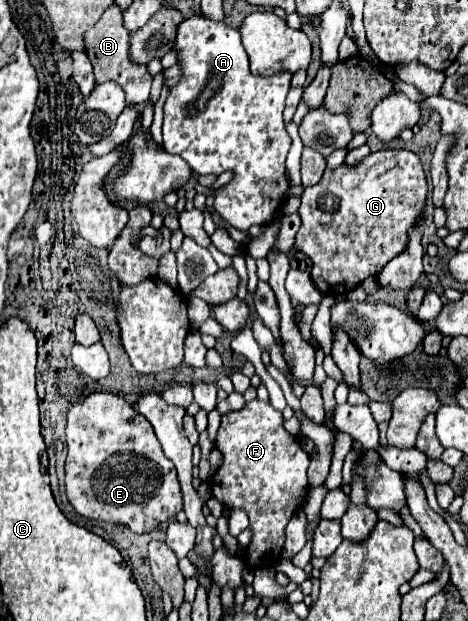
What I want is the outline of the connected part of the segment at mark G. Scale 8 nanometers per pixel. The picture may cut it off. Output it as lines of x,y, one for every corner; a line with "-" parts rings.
381,149
365,157
359,165
341,165
337,169
325,169
319,183
305,187
301,195
301,229
297,233
295,245
311,261
311,279
321,295
343,295
357,287
363,279
381,273
387,261
401,255
407,245
407,235
413,225
423,223
427,201
427,179
417,153
409,149

